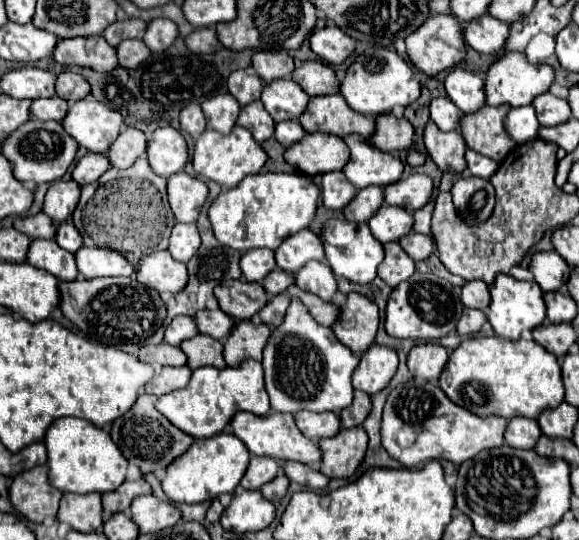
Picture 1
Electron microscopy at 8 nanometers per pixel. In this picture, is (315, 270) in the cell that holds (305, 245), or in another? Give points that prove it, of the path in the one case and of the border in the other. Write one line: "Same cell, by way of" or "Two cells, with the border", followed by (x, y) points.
Two cells, with the border (294, 274), (297, 271), (299, 271), (299, 269), (303, 267), (305, 263), (308, 263), (310, 260), (326, 262)

